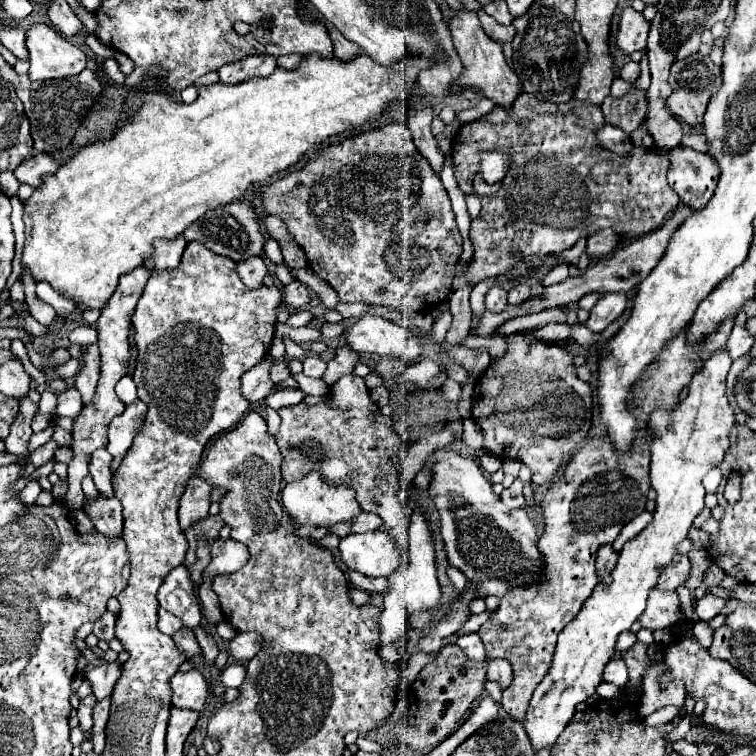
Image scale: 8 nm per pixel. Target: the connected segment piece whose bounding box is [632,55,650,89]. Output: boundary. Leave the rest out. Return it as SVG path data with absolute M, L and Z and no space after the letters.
M644 55L642 61L640 61L640 77L638 77L638 81L632 87L636 87L636 89L648 89L648 85L650 85L650 69L648 69L648 59Z

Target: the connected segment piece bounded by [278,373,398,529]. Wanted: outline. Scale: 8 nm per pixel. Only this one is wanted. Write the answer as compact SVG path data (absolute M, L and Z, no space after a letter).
M354 373L340 377L331 387L331 395L328 395L328 403L318 405L306 405L298 403L292 407L282 407L280 411L280 429L278 429L278 445L284 455L282 465L282 477L286 483L300 481L310 471L318 471L328 483L334 485L348 485L358 493L358 503L362 511L378 513L384 519L386 529L394 529L398 523L398 499L394 491L374 491L374 475L378 475L378 463L382 459L394 459L398 453L398 435L392 431L392 417L386 417L380 413L380 407L370 399L368 387L362 377L356 377Z

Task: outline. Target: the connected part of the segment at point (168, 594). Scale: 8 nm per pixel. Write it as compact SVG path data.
M178 565L174 571L170 571L164 585L160 587L158 601L160 601L160 607L180 617L182 623L190 629L202 623L200 605L196 597L196 585L190 579L190 571L186 565Z

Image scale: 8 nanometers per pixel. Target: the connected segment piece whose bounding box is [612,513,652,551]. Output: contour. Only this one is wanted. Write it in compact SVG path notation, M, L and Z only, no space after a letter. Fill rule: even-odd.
M640 513L638 517L634 517L630 523L626 523L626 527L622 529L622 535L618 535L618 539L612 543L614 545L614 549L616 551L620 551L622 549L622 545L626 543L626 541L630 541L630 539L634 539L634 535L638 535L648 523L650 523L650 519L652 519L652 515L650 513Z

